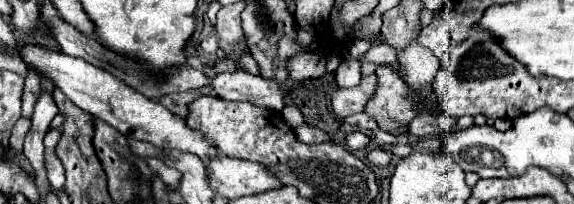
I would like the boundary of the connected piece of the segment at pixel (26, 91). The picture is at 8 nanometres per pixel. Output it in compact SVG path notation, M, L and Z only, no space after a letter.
M29 69L24 82L22 95L22 116L31 118L34 105L41 90L41 77L34 69Z

